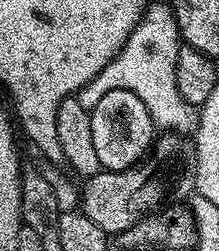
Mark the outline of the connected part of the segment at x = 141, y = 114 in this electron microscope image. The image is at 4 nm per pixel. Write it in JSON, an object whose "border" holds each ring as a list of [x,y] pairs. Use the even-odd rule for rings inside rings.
{"border":[[[115,89],[95,105],[91,113],[91,137],[95,141],[95,153],[99,153],[102,168],[122,171],[140,164],[155,142],[153,119],[147,113],[147,105],[135,97],[135,93]],[[154,134],[154,135],[153,135]]]}

